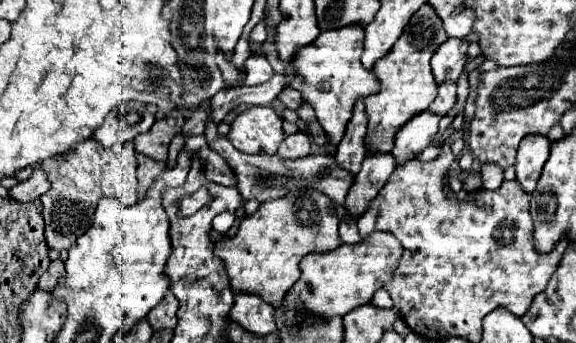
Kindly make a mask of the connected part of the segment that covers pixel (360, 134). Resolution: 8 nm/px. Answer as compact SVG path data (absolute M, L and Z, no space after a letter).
M358 100L354 106L354 116L348 122L346 134L344 134L342 142L338 144L338 154L336 154L338 166L342 166L344 170L348 170L352 174L358 174L360 164L366 156L366 148L364 148L366 124L368 124L368 118L364 114L364 100Z

